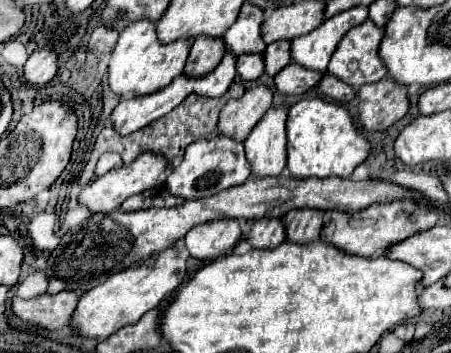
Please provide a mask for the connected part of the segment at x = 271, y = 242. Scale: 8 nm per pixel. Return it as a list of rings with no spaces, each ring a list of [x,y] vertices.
[[[263,217],[253,223],[247,241],[253,249],[271,249],[287,241],[283,217]]]

